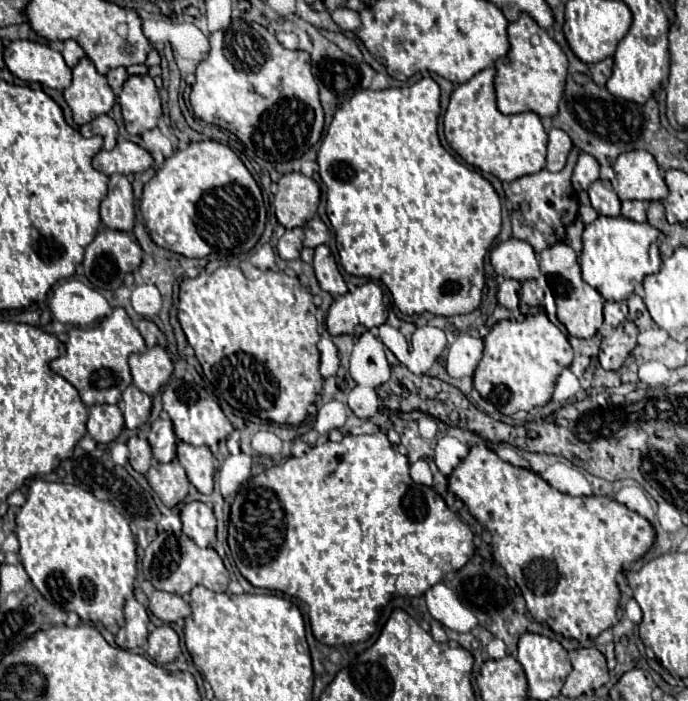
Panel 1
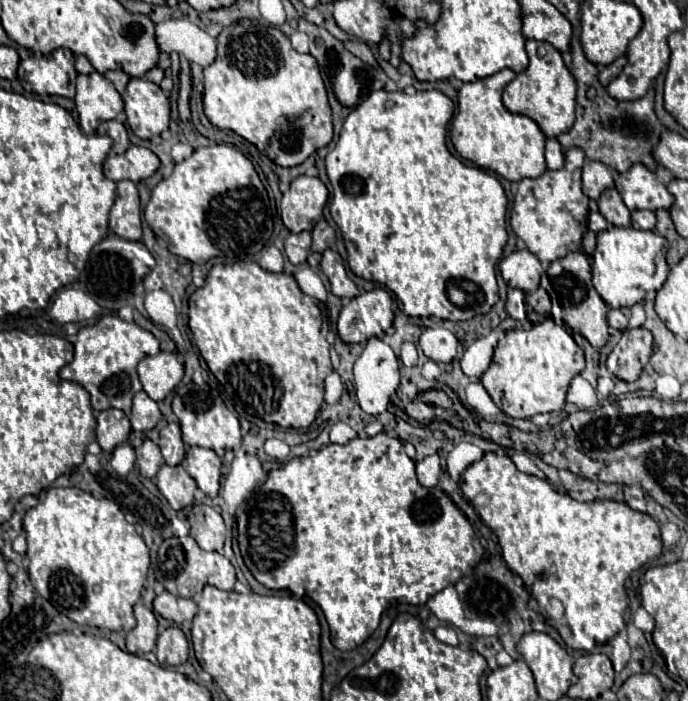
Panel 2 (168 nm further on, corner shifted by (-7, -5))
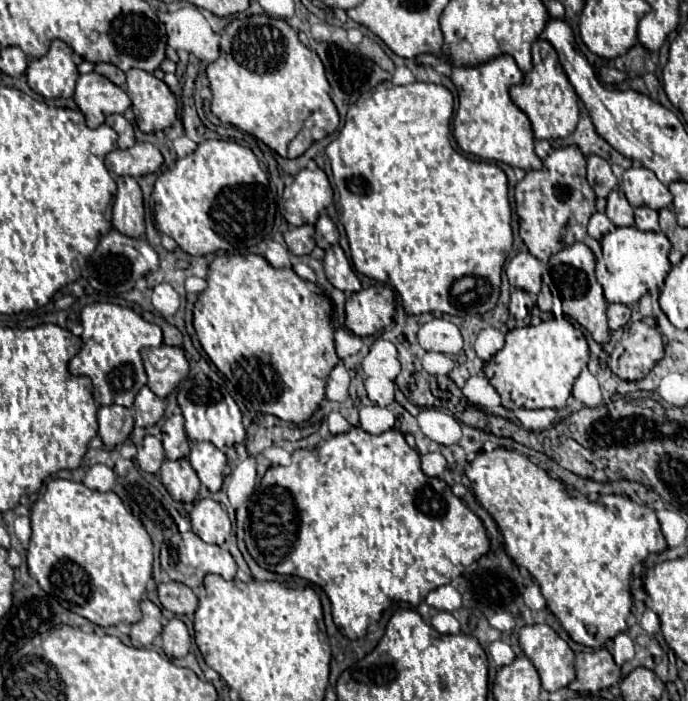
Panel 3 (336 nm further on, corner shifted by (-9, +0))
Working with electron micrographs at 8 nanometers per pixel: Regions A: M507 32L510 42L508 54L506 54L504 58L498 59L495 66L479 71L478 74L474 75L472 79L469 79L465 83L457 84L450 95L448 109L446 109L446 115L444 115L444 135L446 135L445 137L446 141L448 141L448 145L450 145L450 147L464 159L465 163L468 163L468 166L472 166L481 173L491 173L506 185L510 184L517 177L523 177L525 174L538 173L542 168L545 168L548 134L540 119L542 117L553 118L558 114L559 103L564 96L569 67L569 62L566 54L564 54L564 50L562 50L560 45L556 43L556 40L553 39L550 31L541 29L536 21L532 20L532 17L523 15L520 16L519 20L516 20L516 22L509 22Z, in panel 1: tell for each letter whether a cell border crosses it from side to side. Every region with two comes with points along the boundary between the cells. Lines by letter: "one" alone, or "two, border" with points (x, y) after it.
A: two, border (495, 66), (493, 85), (496, 106), (504, 114), (530, 111), (541, 117)

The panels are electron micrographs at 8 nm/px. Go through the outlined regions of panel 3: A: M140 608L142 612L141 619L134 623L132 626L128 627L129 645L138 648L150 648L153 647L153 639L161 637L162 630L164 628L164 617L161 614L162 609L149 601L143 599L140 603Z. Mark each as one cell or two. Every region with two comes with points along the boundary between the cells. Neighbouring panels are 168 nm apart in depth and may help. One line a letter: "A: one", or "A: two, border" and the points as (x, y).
A: one

